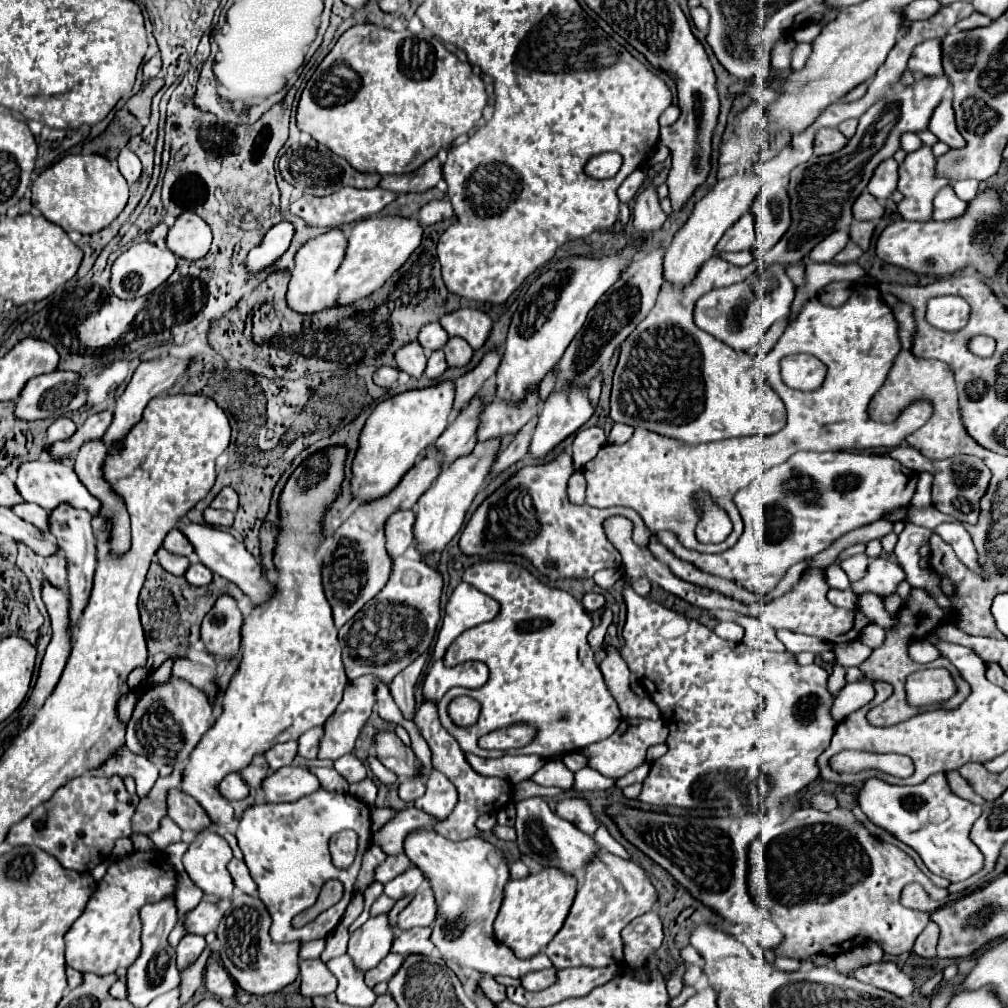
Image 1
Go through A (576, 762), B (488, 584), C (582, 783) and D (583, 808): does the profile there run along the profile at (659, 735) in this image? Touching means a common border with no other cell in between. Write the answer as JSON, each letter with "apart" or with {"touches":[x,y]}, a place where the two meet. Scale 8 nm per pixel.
{"A":{"touches":[585,756]},"B":{"touches":[605,738]},"C":{"touches":[600,773]},"D":"apart"}

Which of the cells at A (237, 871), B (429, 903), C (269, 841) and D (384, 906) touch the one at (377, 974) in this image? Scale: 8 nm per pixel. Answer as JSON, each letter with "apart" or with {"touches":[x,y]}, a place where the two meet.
{"A":"apart","B":"apart","C":"apart","D":"apart"}

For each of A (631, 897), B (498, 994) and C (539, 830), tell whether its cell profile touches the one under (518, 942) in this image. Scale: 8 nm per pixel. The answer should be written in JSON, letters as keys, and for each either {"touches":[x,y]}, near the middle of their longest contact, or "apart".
{"A":{"touches":[564,920]},"B":"apart","C":{"touches":[559,869]}}

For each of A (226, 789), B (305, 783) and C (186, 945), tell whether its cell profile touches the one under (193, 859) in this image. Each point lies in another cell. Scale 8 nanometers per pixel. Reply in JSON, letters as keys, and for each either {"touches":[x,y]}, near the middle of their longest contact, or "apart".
{"A":"apart","B":"apart","C":"apart"}

